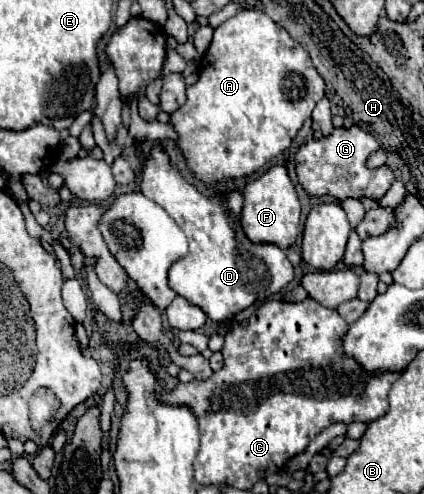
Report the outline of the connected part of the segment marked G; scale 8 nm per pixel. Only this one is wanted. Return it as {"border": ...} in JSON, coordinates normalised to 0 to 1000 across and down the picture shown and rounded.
{"border":[[[847,255],[790,259],[776,275],[762,275],[757,283],[733,283],[700,304],[696,344],[705,356],[705,372],[729,397],[785,397],[795,405],[870,401],[894,409],[917,385],[932,356],[917,336],[866,340],[866,320],[889,304],[894,287]]]}

